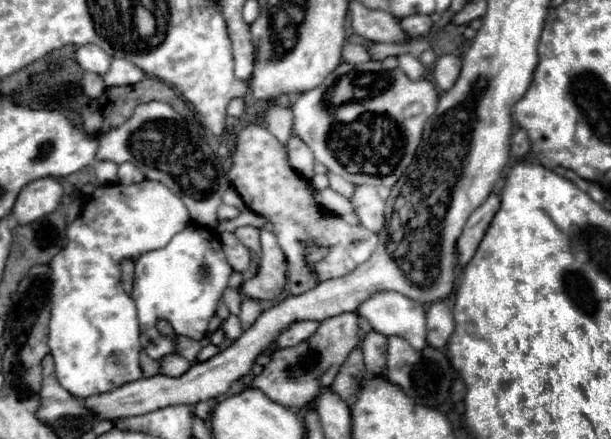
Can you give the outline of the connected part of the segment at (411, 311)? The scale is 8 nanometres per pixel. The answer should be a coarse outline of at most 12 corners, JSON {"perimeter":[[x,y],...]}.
{"perimeter":[[398,293],[358,307],[372,329],[428,347],[424,307]]}

